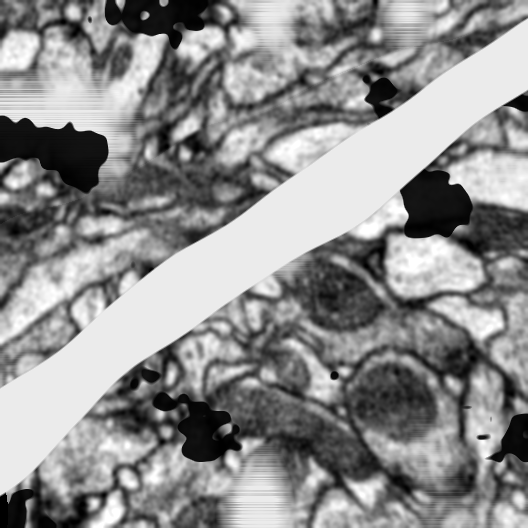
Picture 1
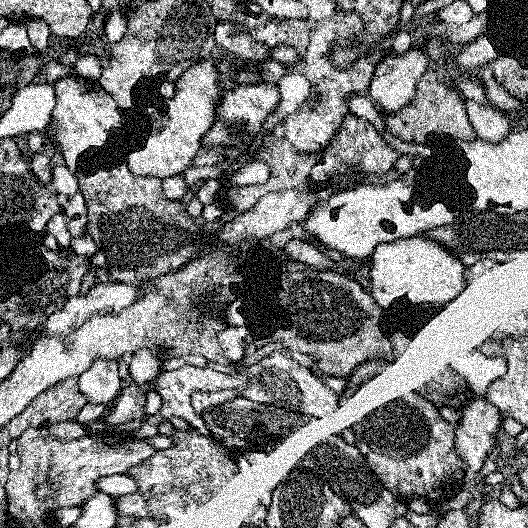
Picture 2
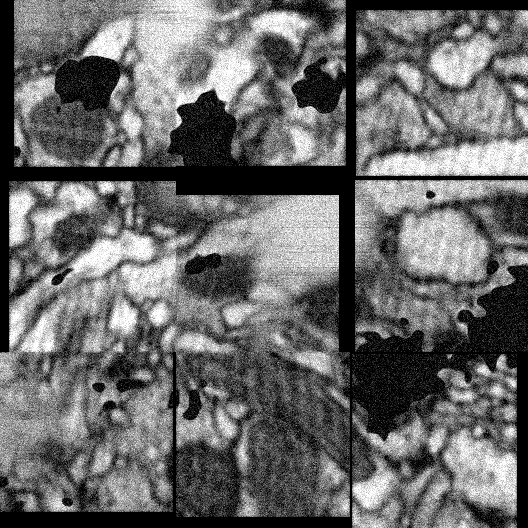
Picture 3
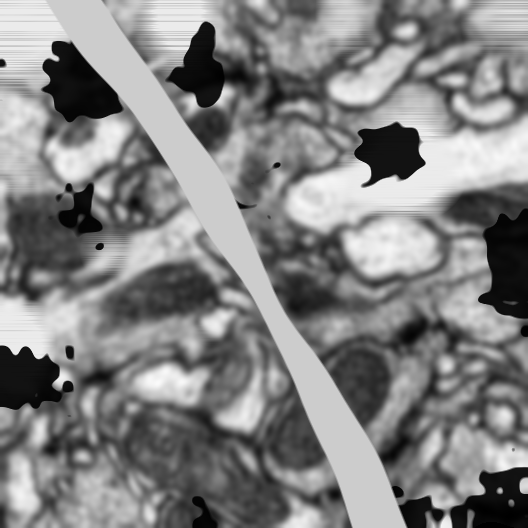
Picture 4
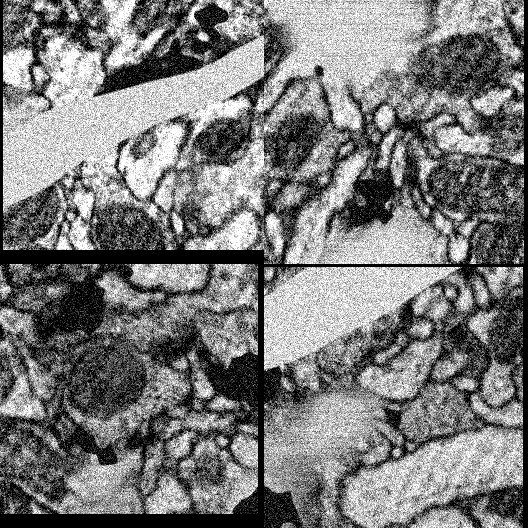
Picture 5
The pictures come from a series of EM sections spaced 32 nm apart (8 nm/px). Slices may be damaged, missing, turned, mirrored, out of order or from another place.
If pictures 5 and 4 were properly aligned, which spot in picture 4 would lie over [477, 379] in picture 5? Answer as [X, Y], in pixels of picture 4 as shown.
[465, 73]

